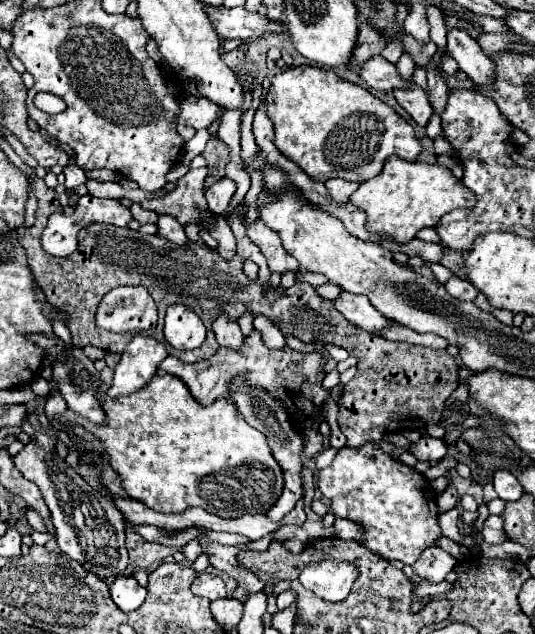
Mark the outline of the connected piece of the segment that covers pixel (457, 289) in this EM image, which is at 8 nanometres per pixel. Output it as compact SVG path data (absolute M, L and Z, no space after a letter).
M452 276L448 282L446 282L446 288L448 288L448 294L456 296L458 300L464 300L464 302L474 302L478 292L476 288L468 282L468 280L460 280L456 276Z

